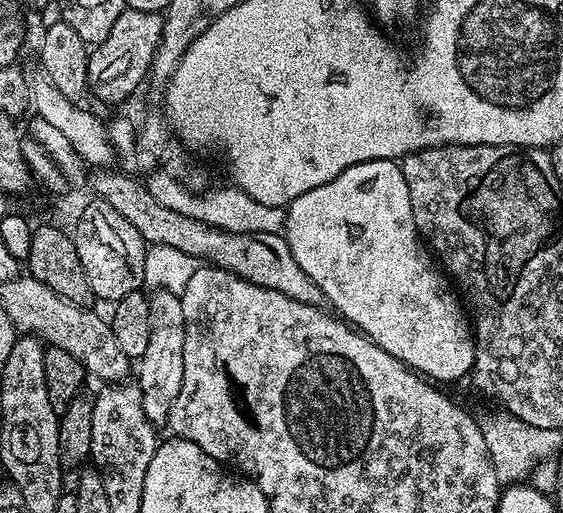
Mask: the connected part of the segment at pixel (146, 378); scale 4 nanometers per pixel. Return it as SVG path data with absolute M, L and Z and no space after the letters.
M153 291L149 295L149 312L151 313L151 334L146 352L135 360L133 375L140 397L143 411L154 426L162 426L168 422L171 405L182 389L183 381L183 346L185 322L183 321L183 305L180 295L166 291Z

